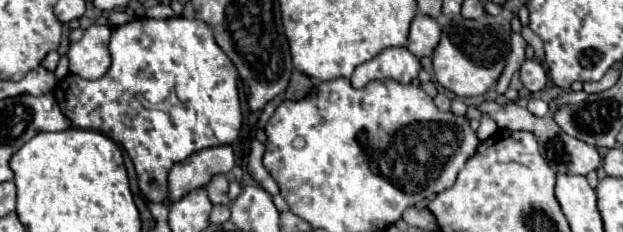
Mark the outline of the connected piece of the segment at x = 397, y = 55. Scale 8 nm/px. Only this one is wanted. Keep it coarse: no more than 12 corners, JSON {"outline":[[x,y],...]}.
{"outline":[[386,48],[352,74],[352,86],[392,78],[410,84],[420,60],[408,48]]}

